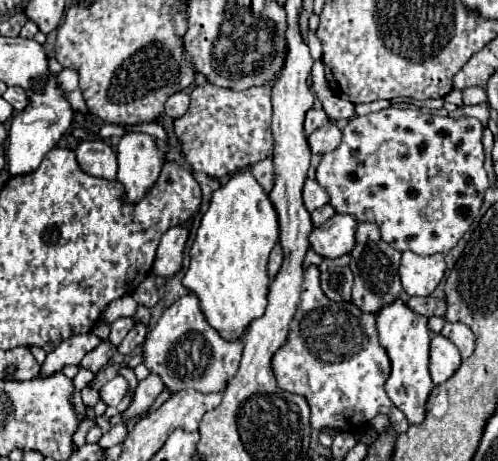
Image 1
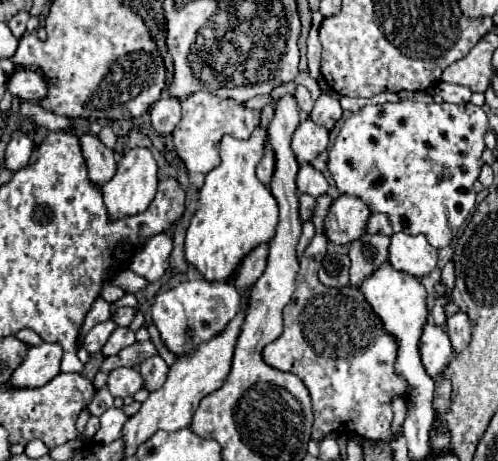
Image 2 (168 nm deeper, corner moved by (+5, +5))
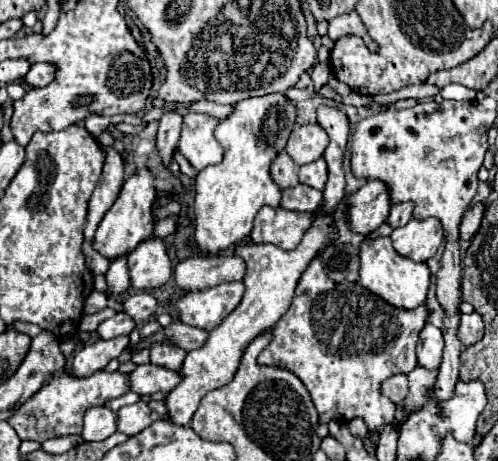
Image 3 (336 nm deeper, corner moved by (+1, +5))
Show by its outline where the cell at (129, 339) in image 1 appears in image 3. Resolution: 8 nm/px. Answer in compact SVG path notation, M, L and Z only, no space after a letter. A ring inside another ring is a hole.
M119 336L119 338L113 338L113 340L97 340L97 342L85 344L75 354L69 374L85 378L85 376L91 376L97 370L103 370L109 360L117 358L127 348L127 344L129 344L127 336Z

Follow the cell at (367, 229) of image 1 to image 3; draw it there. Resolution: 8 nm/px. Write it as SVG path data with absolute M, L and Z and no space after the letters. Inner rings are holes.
M399 202L391 206L391 214L387 218L387 224L391 224L393 228L405 226L413 216L413 202Z

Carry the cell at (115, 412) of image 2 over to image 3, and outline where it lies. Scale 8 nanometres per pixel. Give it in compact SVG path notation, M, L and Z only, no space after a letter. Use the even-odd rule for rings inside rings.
M137 402L131 406L119 408L117 416L119 416L117 430L127 436L135 436L137 432L141 432L143 428L147 428L149 424L153 424L159 418L159 414L155 410L151 410L145 402Z

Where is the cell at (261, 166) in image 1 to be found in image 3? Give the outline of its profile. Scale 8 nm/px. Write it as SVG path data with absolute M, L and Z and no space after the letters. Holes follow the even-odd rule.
M279 152L277 158L273 160L273 166L271 166L271 178L273 178L273 182L281 190L297 186L299 184L297 172L299 172L299 166L291 160L291 156L287 152Z

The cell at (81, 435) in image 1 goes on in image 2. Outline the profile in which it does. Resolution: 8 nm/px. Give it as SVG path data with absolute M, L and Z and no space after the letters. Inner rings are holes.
M107 386L105 388L101 388L97 394L95 394L95 398L91 400L91 404L87 406L87 412L91 414L91 416L101 416L105 410L109 410L113 406L113 396L109 394L109 390L107 390Z

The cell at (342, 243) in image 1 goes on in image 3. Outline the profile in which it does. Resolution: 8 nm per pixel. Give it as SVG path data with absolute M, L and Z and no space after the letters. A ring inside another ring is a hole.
M367 180L367 184L349 196L351 230L363 236L375 232L387 220L389 210L391 198L387 184L381 180Z

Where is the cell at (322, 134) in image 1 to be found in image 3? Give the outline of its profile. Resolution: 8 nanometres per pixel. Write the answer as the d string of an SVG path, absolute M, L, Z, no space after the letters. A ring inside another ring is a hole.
M307 124L293 130L289 136L289 142L285 146L285 152L299 164L309 164L323 156L325 148L329 144L329 136L319 124Z

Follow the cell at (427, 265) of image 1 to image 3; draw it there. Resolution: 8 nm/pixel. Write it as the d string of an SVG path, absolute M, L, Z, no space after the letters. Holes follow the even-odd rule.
M411 218L405 226L395 228L391 234L395 250L401 256L409 256L417 262L427 262L431 256L435 256L437 248L443 244L443 238L445 232L437 218Z

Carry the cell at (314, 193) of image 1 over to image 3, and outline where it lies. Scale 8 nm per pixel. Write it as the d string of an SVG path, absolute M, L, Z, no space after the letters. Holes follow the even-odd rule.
M319 158L319 160L311 162L311 164L301 166L299 182L307 184L307 186L313 186L317 190L323 190L325 184L327 184L327 164L325 164L325 160Z

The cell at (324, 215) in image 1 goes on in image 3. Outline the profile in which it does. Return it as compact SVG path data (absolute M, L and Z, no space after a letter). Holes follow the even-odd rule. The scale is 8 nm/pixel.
M297 184L293 188L283 190L281 206L297 212L315 212L323 200L323 192L307 186L307 184Z

